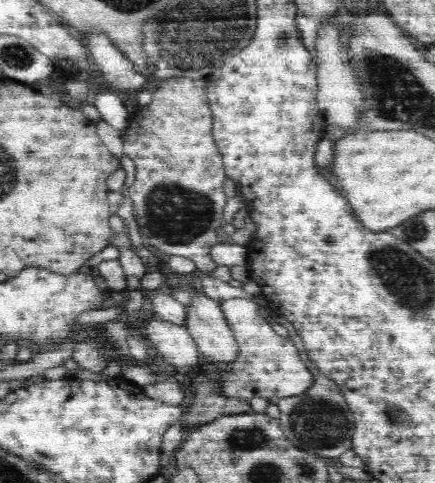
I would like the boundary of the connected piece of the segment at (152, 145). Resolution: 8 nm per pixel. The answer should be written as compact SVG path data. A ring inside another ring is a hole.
M172 77L168 82L161 79L158 81L162 81L162 84L156 92L152 92L152 102L148 108L134 114L132 122L129 122L128 128L123 131L123 155L132 160L136 166L136 178L128 189L128 194L134 204L139 232L145 242L162 250L166 256L190 258L194 262L196 270L200 271L203 276L198 285L199 288L204 290L203 294L209 295L216 302L222 304L226 299L244 298L256 303L255 295L240 288L234 288L220 280L212 279L211 272L218 266L212 260L210 250L218 242L216 229L225 223L224 206L226 206L228 197L222 190L227 178L222 155L212 138L213 119L207 101L206 78L192 80L184 77Z

